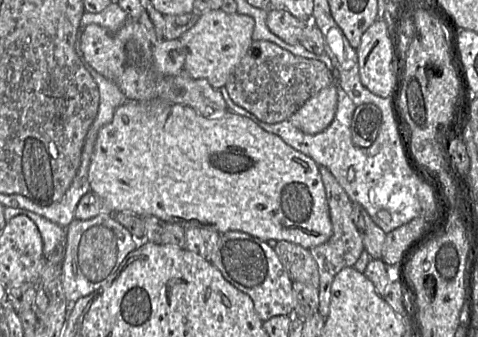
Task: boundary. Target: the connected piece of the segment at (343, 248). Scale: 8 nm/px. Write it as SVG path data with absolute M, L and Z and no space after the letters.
M319 166L319 172L325 189L332 234L326 242L310 248L309 252L315 260L319 272L318 312L323 318L326 318L329 313L331 284L335 275L344 267L353 267L364 250L364 246L362 238L352 220L352 202L347 193L325 166Z

